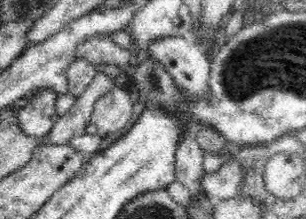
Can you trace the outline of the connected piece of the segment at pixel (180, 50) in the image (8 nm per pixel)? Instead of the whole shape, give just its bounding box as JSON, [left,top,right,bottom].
[148,38,211,99]

